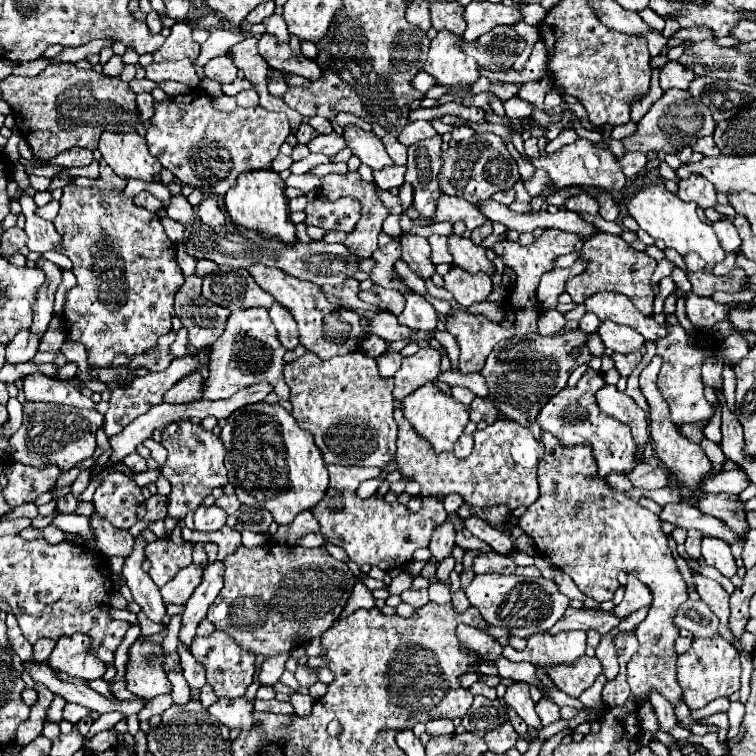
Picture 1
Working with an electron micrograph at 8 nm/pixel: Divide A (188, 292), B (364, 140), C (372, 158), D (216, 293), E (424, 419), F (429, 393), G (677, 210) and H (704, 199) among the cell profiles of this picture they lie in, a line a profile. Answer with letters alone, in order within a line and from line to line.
A
B C
D
E F
G
H

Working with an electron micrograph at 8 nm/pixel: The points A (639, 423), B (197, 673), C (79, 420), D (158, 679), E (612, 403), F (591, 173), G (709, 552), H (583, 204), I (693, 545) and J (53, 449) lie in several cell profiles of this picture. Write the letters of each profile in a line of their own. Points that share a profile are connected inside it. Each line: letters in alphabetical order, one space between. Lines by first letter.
A E
B
C J
D
F
G
H
I

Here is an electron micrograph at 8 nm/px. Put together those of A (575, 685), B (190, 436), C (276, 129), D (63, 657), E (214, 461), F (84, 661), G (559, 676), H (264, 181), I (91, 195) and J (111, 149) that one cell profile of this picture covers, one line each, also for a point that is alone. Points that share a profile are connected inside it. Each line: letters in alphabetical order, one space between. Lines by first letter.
A G
B E
C
D F
H
I
J

